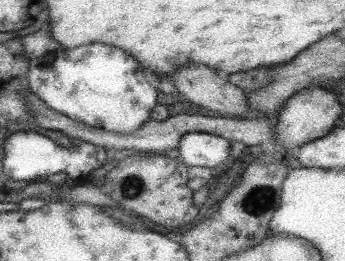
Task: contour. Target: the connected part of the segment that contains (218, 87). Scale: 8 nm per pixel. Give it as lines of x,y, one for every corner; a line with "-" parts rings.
184,65
178,71
170,73
170,81
179,92
179,95
188,103
206,108
218,116
222,117
238,117
243,118
248,116
246,108
246,94
232,85
226,79
220,79
216,71
208,69
206,65

